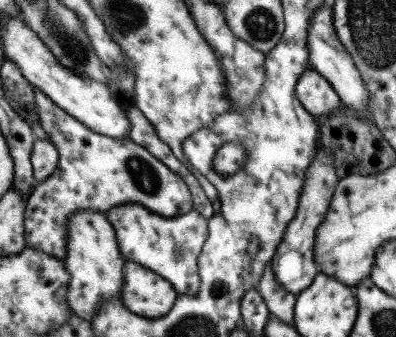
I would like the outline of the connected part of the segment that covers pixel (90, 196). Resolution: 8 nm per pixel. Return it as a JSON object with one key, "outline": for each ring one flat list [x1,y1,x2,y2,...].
{"outline":[[36,87,34,105,38,121,58,153,56,168,43,181,35,183,26,197,24,219,24,245,38,249,57,259,66,254,66,217,79,210,104,213,122,203,136,203,161,216,178,216,192,210,192,199,186,183,161,161,155,159,144,147,133,143,128,137,114,138,96,134,80,121,59,109]]}

